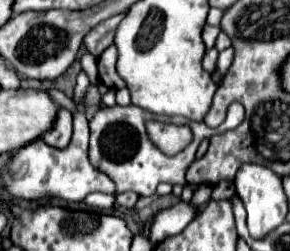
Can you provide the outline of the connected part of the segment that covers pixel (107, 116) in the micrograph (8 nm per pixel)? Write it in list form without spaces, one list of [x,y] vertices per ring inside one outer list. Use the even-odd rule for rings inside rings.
[[[235,102],[235,104],[229,106],[229,112],[227,112],[225,122],[223,122],[219,128],[209,128],[205,122],[187,122],[185,118],[175,118],[175,116],[163,120],[163,118],[159,118],[159,116],[155,116],[155,114],[149,114],[149,112],[145,112],[145,110],[141,110],[139,106],[133,106],[133,104],[131,104],[131,106],[125,106],[125,108],[123,108],[123,106],[101,108],[101,110],[93,116],[93,120],[89,122],[89,128],[91,128],[89,160],[91,160],[91,164],[93,164],[95,168],[99,168],[101,172],[105,172],[105,174],[115,182],[117,192],[129,192],[129,190],[131,190],[131,192],[135,192],[135,194],[139,194],[139,196],[153,196],[157,184],[161,184],[161,182],[185,184],[185,170],[187,170],[187,166],[193,162],[195,152],[197,152],[201,140],[203,140],[203,138],[209,138],[209,136],[215,136],[215,134],[221,134],[221,132],[231,130],[231,128],[237,128],[237,126],[243,122],[243,114],[245,114],[243,106],[241,106],[239,102]],[[147,120],[163,120],[163,122],[171,122],[171,124],[177,124],[177,126],[189,124],[191,130],[193,130],[193,140],[191,140],[191,144],[189,144],[183,152],[179,152],[179,154],[175,154],[175,156],[167,156],[167,154],[163,154],[163,152],[149,140],[149,134],[147,134],[147,128],[145,128]]]

